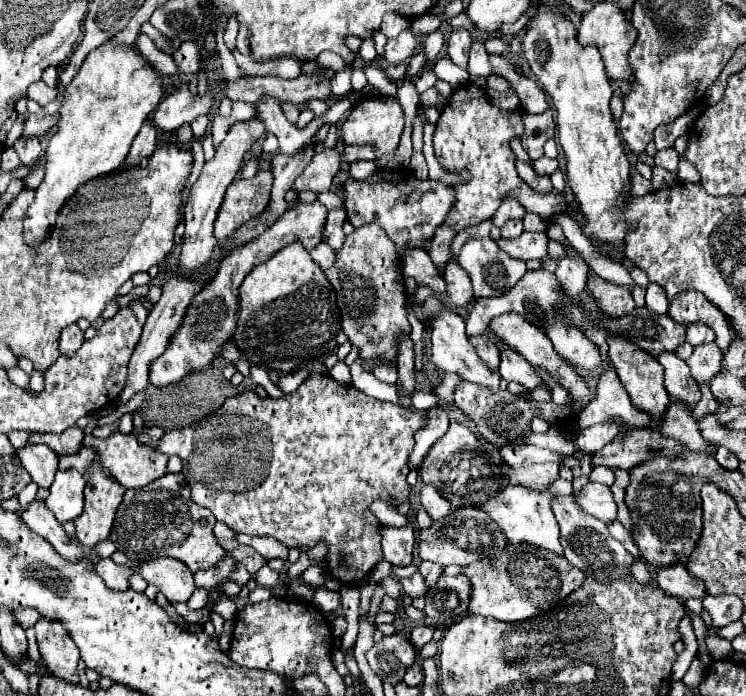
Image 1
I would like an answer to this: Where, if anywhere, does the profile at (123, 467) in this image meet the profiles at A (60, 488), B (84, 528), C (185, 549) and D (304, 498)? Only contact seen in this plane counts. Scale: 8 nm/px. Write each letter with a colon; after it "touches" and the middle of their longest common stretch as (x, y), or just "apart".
A: apart
B: touches (113, 477)
C: touches (148, 483)
D: touches (161, 452)

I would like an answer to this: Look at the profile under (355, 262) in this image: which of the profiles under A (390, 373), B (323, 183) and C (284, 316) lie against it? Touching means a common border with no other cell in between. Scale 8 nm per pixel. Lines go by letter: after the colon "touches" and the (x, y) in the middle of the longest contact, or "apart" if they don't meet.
A: touches (384, 360)
B: apart
C: touches (336, 299)

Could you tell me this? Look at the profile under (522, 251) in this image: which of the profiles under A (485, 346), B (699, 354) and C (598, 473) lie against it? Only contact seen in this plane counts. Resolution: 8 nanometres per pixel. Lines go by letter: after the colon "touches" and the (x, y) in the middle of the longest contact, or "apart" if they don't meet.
A: apart
B: apart
C: apart

